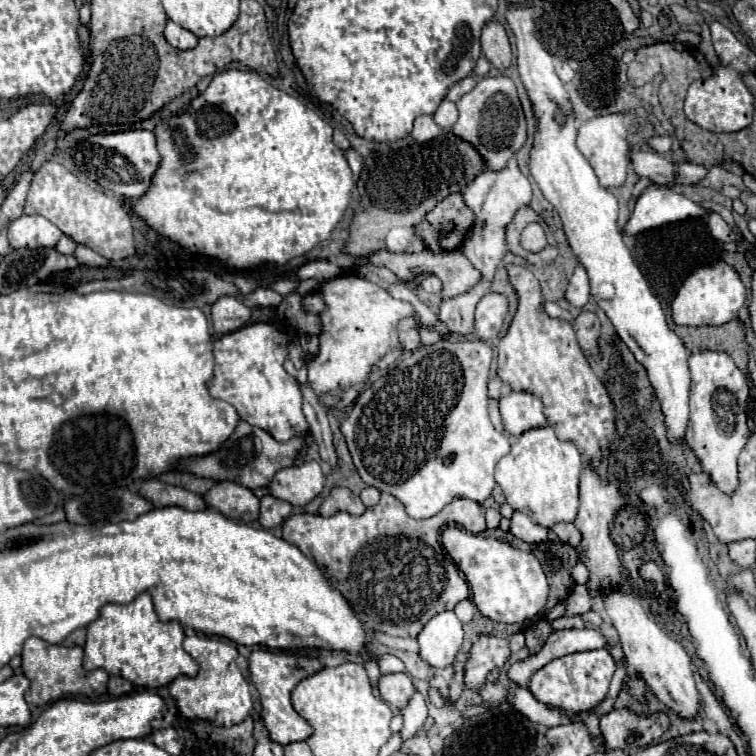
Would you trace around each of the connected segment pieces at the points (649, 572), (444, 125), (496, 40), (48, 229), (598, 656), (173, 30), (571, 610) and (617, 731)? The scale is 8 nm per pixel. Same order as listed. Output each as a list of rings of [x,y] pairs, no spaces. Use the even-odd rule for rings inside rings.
[[[645,562],[645,564],[641,566],[639,574],[641,574],[641,578],[643,578],[643,580],[655,580],[655,582],[659,582],[659,580],[661,580],[661,576],[663,576],[661,566],[659,566],[657,562]]]
[[[445,98],[445,100],[439,104],[437,112],[433,114],[433,120],[441,126],[443,132],[449,132],[451,126],[457,122],[457,106]]]
[[[489,22],[483,28],[481,34],[481,48],[483,54],[487,56],[487,60],[497,68],[497,70],[507,70],[511,64],[511,46],[509,46],[509,38],[505,34],[505,28],[499,22]]]
[[[19,216],[9,224],[9,242],[13,248],[51,248],[63,232],[43,216]]]
[[[605,648],[591,652],[577,652],[557,658],[547,666],[543,666],[539,672],[535,672],[529,682],[529,690],[545,706],[559,708],[569,718],[573,718],[595,708],[605,698],[613,672],[615,672],[615,662]]]
[[[167,20],[165,38],[167,38],[167,42],[169,42],[171,46],[175,46],[175,48],[179,48],[179,50],[195,48],[197,42],[199,42],[199,38],[197,38],[193,32],[181,28],[179,24],[175,24],[175,22],[171,22],[171,20]]]
[[[577,584],[573,588],[573,592],[565,598],[565,616],[579,616],[579,614],[585,614],[591,610],[591,598],[589,598],[589,592],[585,586]]]
[[[625,708],[611,710],[601,718],[601,732],[605,738],[605,750],[637,750],[659,742],[669,728],[665,714],[637,716]]]

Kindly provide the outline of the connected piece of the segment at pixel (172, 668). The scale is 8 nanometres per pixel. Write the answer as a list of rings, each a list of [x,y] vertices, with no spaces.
[[[139,594],[129,604],[105,604],[97,620],[87,626],[85,670],[103,668],[109,674],[123,676],[137,688],[155,690],[171,684],[177,676],[195,676],[197,664],[183,650],[183,626],[179,622],[161,622],[153,610],[149,594]]]

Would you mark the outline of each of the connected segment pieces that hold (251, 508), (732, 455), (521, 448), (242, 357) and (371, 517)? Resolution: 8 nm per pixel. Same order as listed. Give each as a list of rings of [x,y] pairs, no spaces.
[[[237,482],[215,484],[205,494],[205,502],[209,508],[219,510],[227,518],[233,518],[245,524],[251,524],[259,518],[259,498],[245,486],[239,486]]]
[[[697,352],[689,356],[691,370],[691,396],[689,396],[689,428],[685,430],[685,442],[703,466],[703,472],[711,476],[711,482],[731,496],[737,488],[737,458],[743,450],[749,428],[745,402],[749,398],[749,386],[743,372],[735,366],[725,352]]]
[[[551,426],[533,428],[515,438],[511,452],[499,460],[495,480],[503,488],[507,504],[539,522],[543,528],[553,528],[559,522],[575,522],[579,506],[579,476],[581,456],[571,442],[561,442]]]
[[[257,322],[231,334],[223,334],[213,342],[215,376],[209,384],[211,396],[229,402],[241,420],[263,428],[279,442],[287,442],[293,436],[309,430],[301,410],[299,384],[295,378],[287,376],[283,368],[289,338],[289,334],[283,334],[269,324]]]
[[[381,492],[381,500],[367,508],[363,516],[351,516],[347,512],[329,518],[319,514],[293,514],[283,522],[283,540],[295,544],[303,554],[315,560],[315,564],[329,576],[329,582],[343,594],[343,598],[347,598],[365,630],[387,636],[417,638],[435,614],[451,610],[457,602],[469,598],[469,586],[463,572],[439,542],[445,526],[459,526],[467,532],[481,534],[485,530],[485,508],[473,500],[453,500],[433,518],[413,520],[395,496]]]

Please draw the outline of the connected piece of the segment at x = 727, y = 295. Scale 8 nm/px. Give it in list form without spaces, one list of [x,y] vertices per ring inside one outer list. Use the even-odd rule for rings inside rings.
[[[723,260],[707,262],[683,280],[671,302],[671,316],[679,326],[723,326],[729,320],[737,318],[737,312],[745,304],[745,300],[747,288],[737,270]]]

